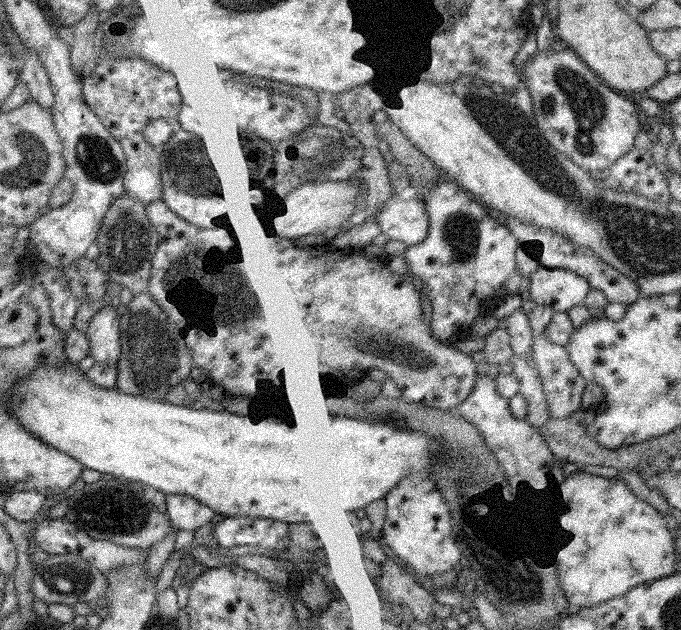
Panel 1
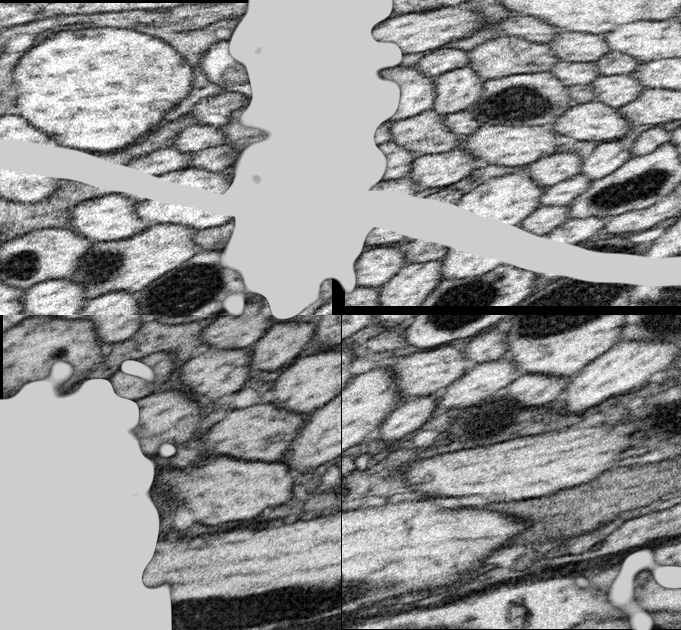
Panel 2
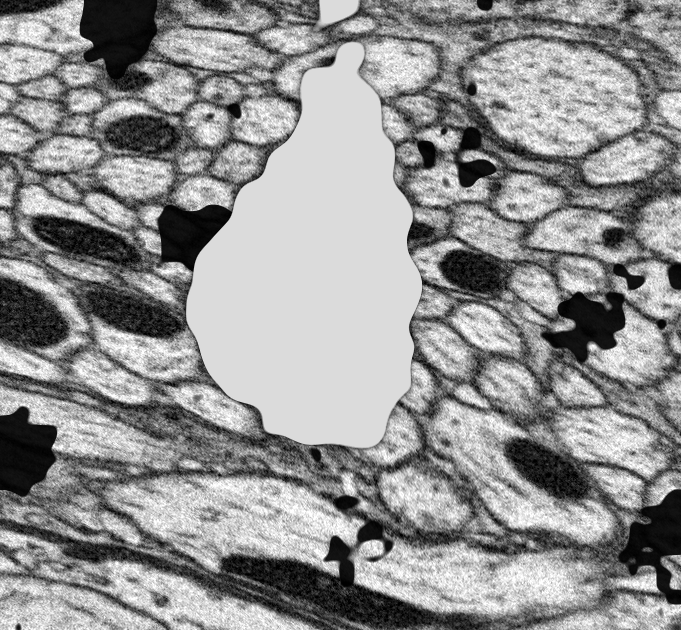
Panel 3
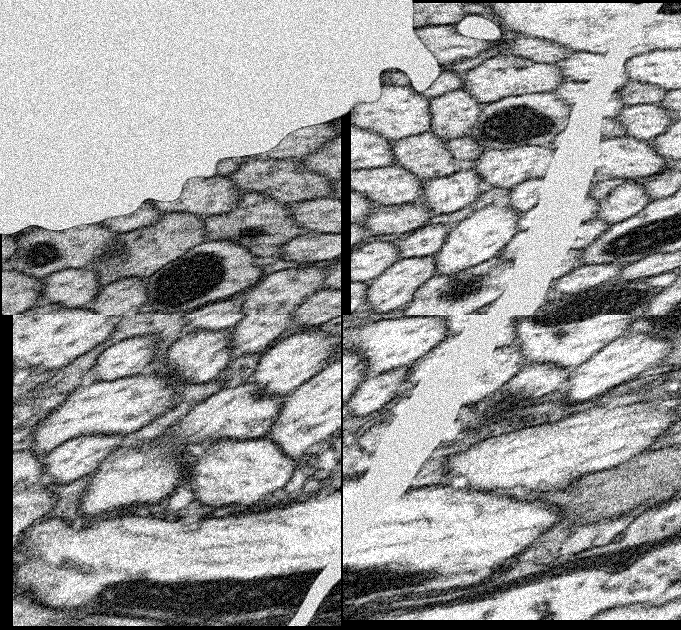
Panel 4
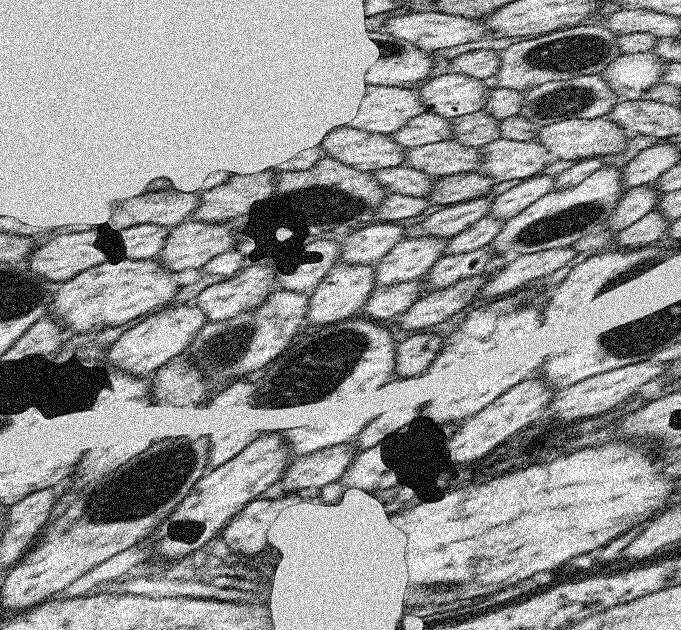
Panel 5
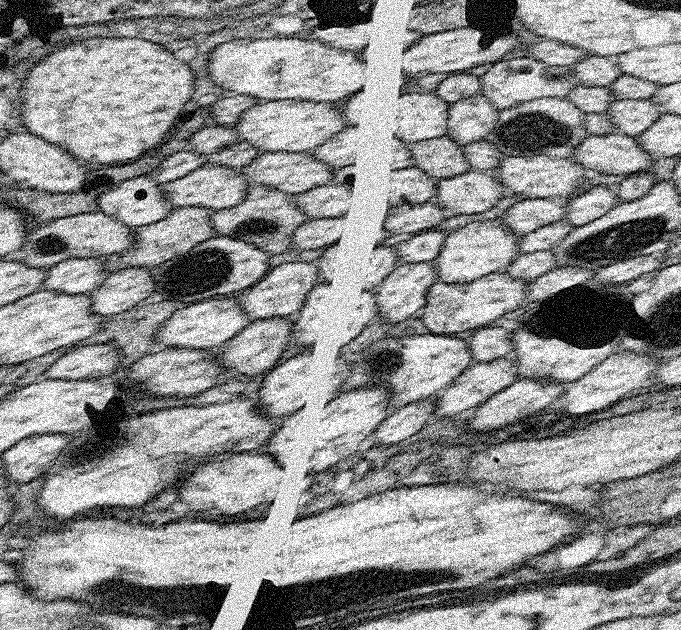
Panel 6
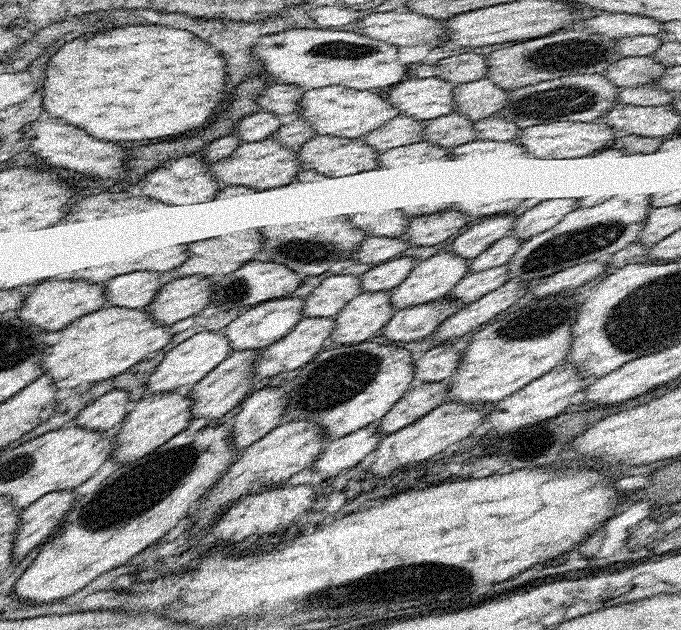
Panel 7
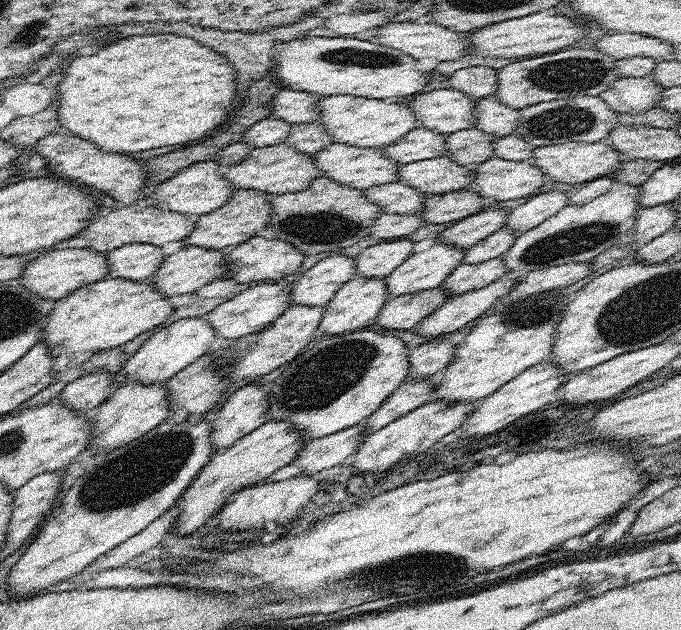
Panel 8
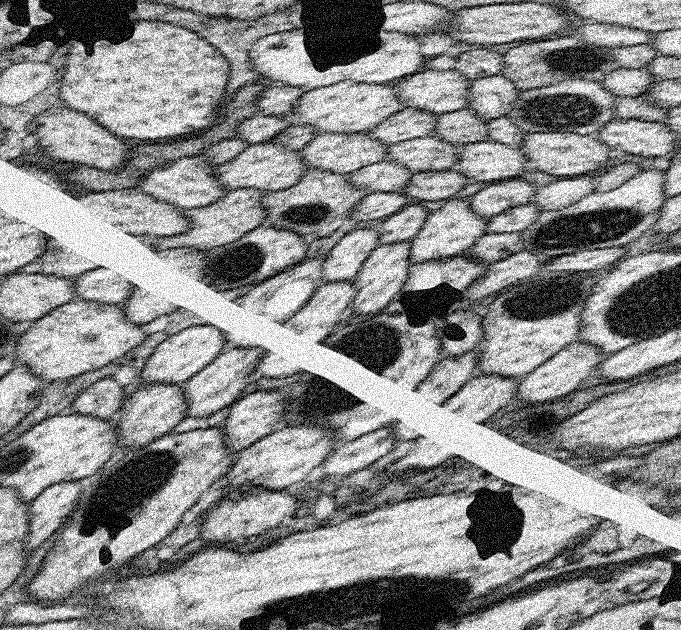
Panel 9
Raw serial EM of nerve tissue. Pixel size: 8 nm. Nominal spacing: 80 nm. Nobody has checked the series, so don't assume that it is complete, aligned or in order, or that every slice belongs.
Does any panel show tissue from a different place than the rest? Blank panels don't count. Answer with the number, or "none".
1

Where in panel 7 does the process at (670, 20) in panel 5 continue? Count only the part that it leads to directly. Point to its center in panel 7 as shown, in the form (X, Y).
(612, 25)

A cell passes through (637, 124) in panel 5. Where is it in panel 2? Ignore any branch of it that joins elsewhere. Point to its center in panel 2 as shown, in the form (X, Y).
(592, 121)

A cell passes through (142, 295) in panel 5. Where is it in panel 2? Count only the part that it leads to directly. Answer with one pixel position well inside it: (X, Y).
(39, 361)

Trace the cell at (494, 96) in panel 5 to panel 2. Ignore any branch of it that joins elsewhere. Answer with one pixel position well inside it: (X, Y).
(455, 91)

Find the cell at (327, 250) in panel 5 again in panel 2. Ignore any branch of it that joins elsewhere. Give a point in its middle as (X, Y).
(374, 269)

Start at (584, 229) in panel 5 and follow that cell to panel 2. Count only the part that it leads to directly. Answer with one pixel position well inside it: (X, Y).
(643, 180)

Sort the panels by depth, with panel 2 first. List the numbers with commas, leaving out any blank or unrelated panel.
2, 4, 6, 3, 9, 7, 8, 5

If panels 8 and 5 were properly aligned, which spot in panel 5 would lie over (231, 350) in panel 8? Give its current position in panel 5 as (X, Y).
(227, 335)

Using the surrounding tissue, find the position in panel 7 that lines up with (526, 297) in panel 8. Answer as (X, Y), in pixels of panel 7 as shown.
(525, 307)

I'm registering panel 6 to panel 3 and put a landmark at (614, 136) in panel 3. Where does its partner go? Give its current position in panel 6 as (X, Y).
(59, 139)

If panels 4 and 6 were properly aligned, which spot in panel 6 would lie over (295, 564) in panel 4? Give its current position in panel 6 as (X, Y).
(284, 580)

